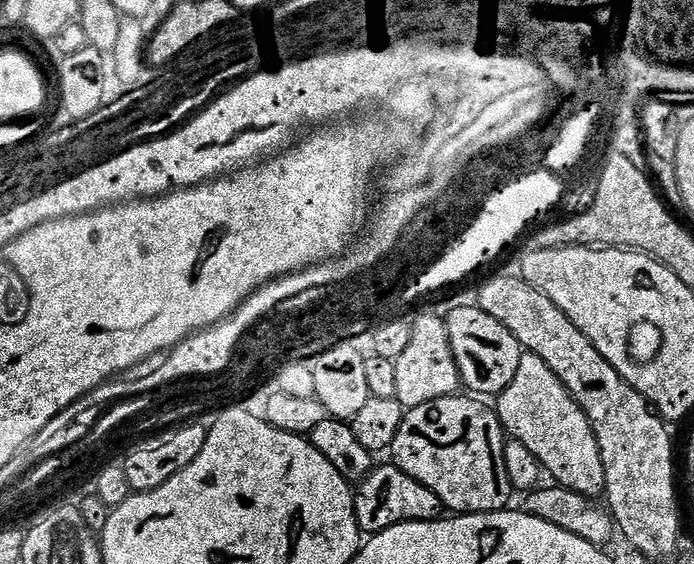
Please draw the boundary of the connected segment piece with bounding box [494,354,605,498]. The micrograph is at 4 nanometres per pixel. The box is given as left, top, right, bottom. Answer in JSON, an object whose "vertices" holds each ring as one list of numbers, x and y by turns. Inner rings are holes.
{"vertices":[[521,355,518,374,514,374,514,382,510,382,508,389,500,393,494,411,505,433,527,446,538,458,541,469,547,475,549,472,559,487,593,498,605,491,602,454,591,422,542,358]]}

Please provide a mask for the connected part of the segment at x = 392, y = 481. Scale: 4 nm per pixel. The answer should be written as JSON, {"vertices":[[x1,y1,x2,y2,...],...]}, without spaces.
{"vertices":[[387,462,381,466,373,467,365,480,359,481,355,489,356,517,361,533,375,534,393,528,399,524,409,524,415,520,438,520,442,516,442,505,438,494,422,482,410,478,395,463]]}

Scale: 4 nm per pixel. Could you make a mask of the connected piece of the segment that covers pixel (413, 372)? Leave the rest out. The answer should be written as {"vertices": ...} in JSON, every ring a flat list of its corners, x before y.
{"vertices":[[443,315,415,317,410,342,395,363,395,397,405,410,457,395,461,391,460,371,450,350,448,326]]}

